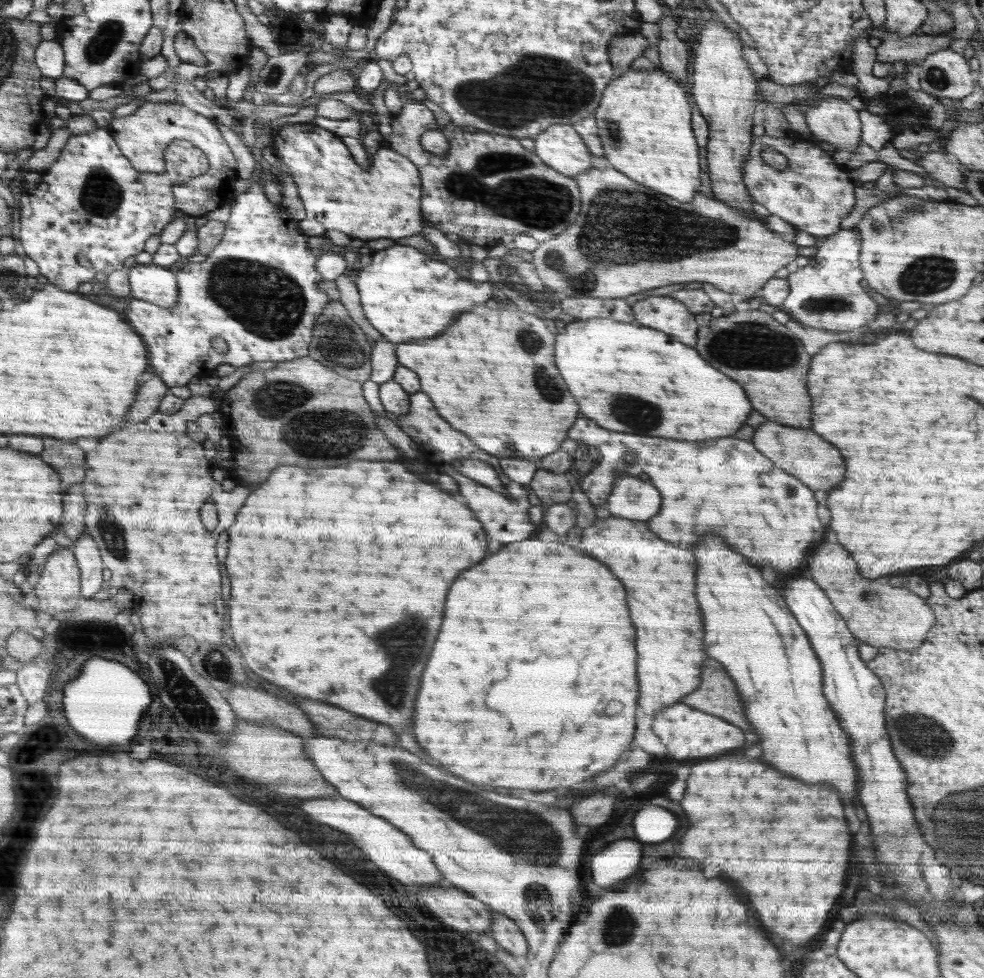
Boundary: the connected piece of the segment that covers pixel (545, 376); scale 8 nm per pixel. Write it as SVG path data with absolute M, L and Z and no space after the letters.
M494 304L496 308L484 308L484 306L492 306L490 305L482 305L482 308L472 308L470 312L466 312L466 316L462 316L462 320L458 320L458 324L454 324L454 328L450 328L450 332L446 332L446 336L440 336L440 338L436 338L436 340L424 340L424 342L402 342L400 344L396 344L396 356L400 365L413 370L419 378L421 384L421 391L425 392L429 398L434 400L435 408L438 408L438 414L446 420L446 422L450 422L450 426L452 428L456 428L456 430L460 430L460 432L464 432L478 448L482 448L482 450L486 450L486 452L490 452L490 454L494 454L494 456L498 456L498 458L525 458L526 460L533 460L537 464L540 464L540 460L543 456L553 454L560 449L560 444L562 444L563 440L566 440L566 436L568 436L568 432L570 430L570 426L576 422L576 418L578 418L578 404L576 404L576 400L574 400L574 396L568 392L568 386L564 384L564 380L562 380L562 376L560 376L560 372L558 372L558 368L556 368L556 364L554 364L554 334L550 332L546 322L541 317L534 316L532 313L522 312L519 309L516 311L508 310L504 308L502 304Z

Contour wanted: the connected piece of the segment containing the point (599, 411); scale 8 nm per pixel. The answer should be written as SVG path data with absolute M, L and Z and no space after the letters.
M598 318L598 320L586 320L586 322L580 320L580 322L568 323L566 330L562 334L558 334L557 358L558 368L562 368L562 376L566 376L566 384L570 384L570 392L574 392L574 396L578 396L578 400L582 400L582 414L588 416L590 420L596 421L602 428L610 428L614 432L638 432L638 436L658 436L658 438L700 442L700 440L710 440L710 438L734 436L746 424L748 414L752 412L750 400L748 400L744 388L738 382L730 380L720 370L716 370L714 366L704 362L694 348L670 338L664 332L658 332L654 328L646 328L646 325L636 324L636 322L622 324L622 322Z

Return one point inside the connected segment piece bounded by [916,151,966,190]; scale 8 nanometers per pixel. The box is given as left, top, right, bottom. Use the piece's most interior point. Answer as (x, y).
(935, 163)

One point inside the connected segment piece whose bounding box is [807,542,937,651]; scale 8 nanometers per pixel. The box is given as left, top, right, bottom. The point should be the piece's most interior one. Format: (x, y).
(879, 614)

